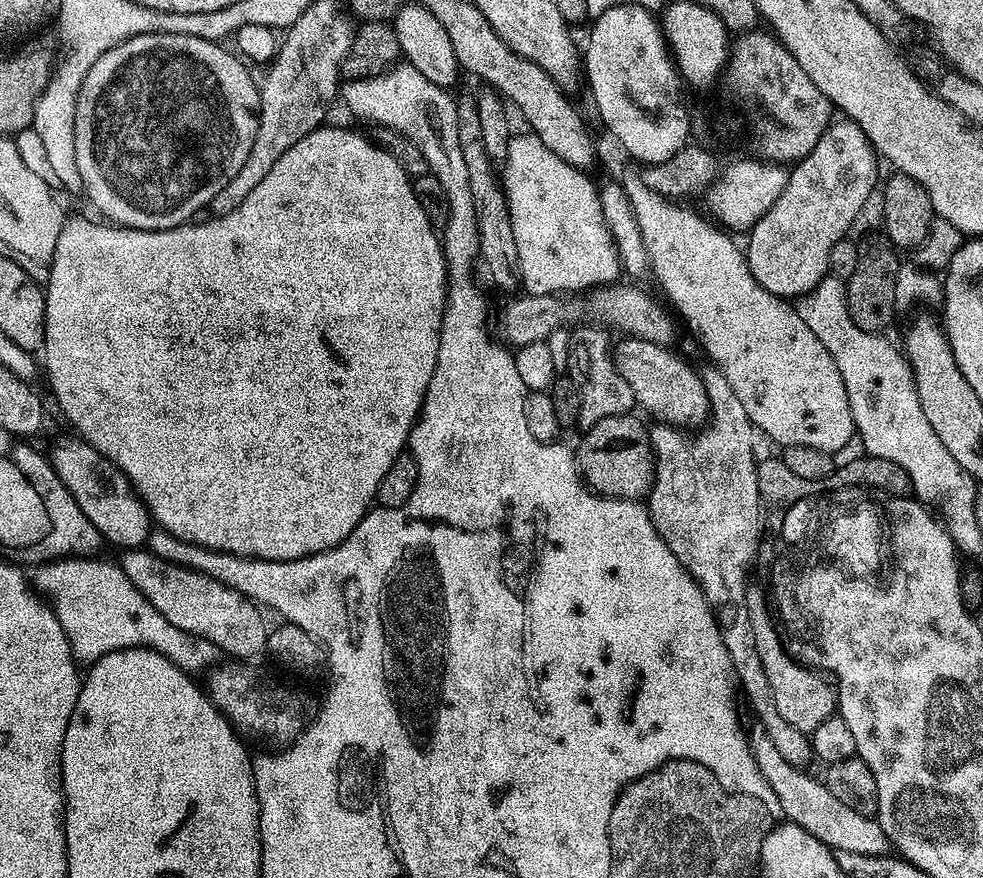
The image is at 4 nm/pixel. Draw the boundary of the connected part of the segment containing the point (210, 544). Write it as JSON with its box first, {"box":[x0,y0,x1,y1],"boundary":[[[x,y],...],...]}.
{"box":[42,126,450,560],"boundary":[[[321,126],[321,127],[318,127],[318,128],[315,128],[315,130],[313,130],[313,131],[312,131],[312,132],[311,132],[311,133],[310,133],[310,134],[306,134],[306,138],[302,138],[302,139],[301,139],[301,140],[299,140],[299,141],[298,141],[298,142],[294,142],[294,146],[290,146],[290,150],[286,150],[286,154],[282,154],[282,158],[278,158],[278,162],[274,162],[274,166],[273,166],[273,168],[272,168],[272,169],[270,169],[270,174],[266,174],[266,178],[262,178],[262,182],[258,182],[258,186],[254,186],[254,190],[250,190],[250,195],[248,195],[248,196],[247,196],[247,198],[246,198],[246,202],[242,202],[242,206],[238,206],[238,210],[234,210],[234,211],[233,211],[233,212],[231,212],[231,213],[230,213],[230,214],[226,214],[226,215],[225,215],[225,216],[218,216],[218,217],[215,217],[215,218],[214,218],[214,219],[212,219],[212,220],[211,220],[211,221],[210,221],[210,222],[208,222],[208,223],[207,223],[207,224],[206,224],[206,225],[196,225],[196,224],[191,224],[191,223],[186,223],[186,224],[182,224],[182,225],[180,225],[180,227],[179,227],[179,228],[161,228],[161,229],[160,229],[160,231],[159,231],[159,232],[148,232],[148,231],[147,231],[147,230],[145,230],[145,229],[144,229],[144,228],[125,228],[125,227],[123,227],[123,226],[109,226],[109,225],[108,225],[108,224],[107,224],[107,223],[104,223],[104,224],[105,224],[105,225],[104,225],[104,224],[95,224],[95,222],[94,222],[94,221],[92,221],[92,220],[72,220],[72,219],[69,219],[69,220],[68,220],[68,221],[67,221],[67,223],[65,223],[65,226],[64,226],[64,229],[63,229],[63,230],[62,230],[62,234],[61,234],[61,235],[60,235],[60,237],[59,237],[59,238],[58,238],[58,246],[57,246],[57,247],[56,247],[56,249],[55,249],[55,250],[54,250],[54,254],[53,254],[53,255],[52,255],[52,258],[51,258],[51,261],[50,261],[50,267],[49,267],[49,269],[48,269],[48,283],[47,283],[47,285],[46,285],[46,291],[45,291],[45,293],[44,293],[44,347],[43,347],[43,349],[42,349],[42,368],[43,368],[43,371],[44,371],[44,368],[45,368],[45,370],[46,370],[46,371],[48,371],[48,384],[49,384],[49,386],[50,386],[50,387],[52,387],[52,392],[53,392],[53,394],[54,394],[54,395],[56,395],[56,404],[57,404],[57,406],[58,406],[58,407],[60,407],[60,412],[61,412],[61,414],[62,414],[62,415],[64,415],[64,416],[65,416],[65,418],[66,418],[66,419],[68,419],[68,420],[69,420],[69,422],[70,422],[70,423],[72,423],[72,424],[73,424],[73,426],[74,426],[74,427],[76,427],[76,428],[77,428],[77,430],[78,430],[78,431],[80,431],[80,432],[77,432],[77,433],[79,433],[79,435],[80,435],[80,436],[81,436],[81,437],[83,437],[83,439],[85,439],[85,440],[87,440],[87,441],[88,441],[88,443],[90,443],[90,444],[93,444],[93,446],[94,446],[94,447],[95,447],[95,448],[96,448],[96,449],[97,449],[97,450],[98,450],[98,451],[99,451],[99,452],[100,452],[100,453],[101,453],[101,454],[102,454],[102,455],[104,455],[104,457],[106,457],[106,459],[108,459],[108,460],[109,460],[109,461],[110,461],[110,462],[111,462],[111,464],[117,464],[117,465],[118,465],[118,467],[119,467],[119,468],[120,468],[120,469],[121,469],[121,470],[122,470],[122,471],[124,471],[124,474],[125,474],[125,476],[127,476],[127,477],[128,477],[128,481],[130,481],[130,482],[131,482],[131,484],[132,484],[132,487],[133,487],[133,488],[135,488],[135,489],[136,489],[136,492],[137,492],[137,493],[138,493],[138,494],[139,494],[139,495],[140,495],[140,499],[141,499],[141,500],[143,500],[143,502],[144,502],[144,504],[145,504],[145,506],[146,506],[146,507],[147,507],[147,508],[148,508],[148,515],[149,515],[149,516],[151,516],[151,517],[152,517],[152,519],[153,519],[153,521],[155,521],[155,523],[156,523],[156,524],[157,524],[157,525],[159,525],[159,527],[160,527],[160,528],[161,528],[161,529],[163,529],[163,531],[165,531],[165,532],[169,532],[169,533],[170,533],[170,535],[172,535],[172,536],[177,536],[177,537],[178,537],[178,538],[179,538],[179,539],[180,539],[180,540],[185,540],[185,541],[186,541],[186,542],[190,542],[190,543],[191,543],[191,544],[197,544],[197,545],[198,545],[198,546],[202,546],[202,547],[203,547],[203,548],[213,548],[213,549],[214,549],[214,551],[216,551],[216,552],[229,552],[229,553],[230,553],[230,554],[234,554],[234,555],[235,555],[235,556],[249,556],[249,558],[250,558],[250,559],[252,559],[252,560],[301,560],[301,559],[302,559],[302,558],[303,558],[303,557],[304,557],[304,556],[313,556],[313,555],[314,555],[314,554],[318,554],[318,553],[319,553],[319,552],[325,552],[325,551],[326,551],[326,550],[330,550],[330,549],[331,549],[331,548],[333,548],[333,547],[334,547],[334,546],[338,546],[338,545],[339,545],[339,544],[341,544],[341,543],[342,543],[342,541],[344,541],[344,539],[345,539],[345,538],[347,538],[347,536],[348,536],[348,535],[350,535],[350,534],[351,534],[351,532],[352,532],[352,531],[353,531],[353,530],[354,530],[354,526],[358,526],[358,522],[359,522],[359,521],[360,521],[360,519],[362,519],[362,517],[364,517],[364,516],[365,516],[365,514],[367,514],[367,513],[368,513],[368,512],[369,512],[369,510],[370,510],[370,509],[371,509],[371,508],[372,508],[372,507],[373,507],[373,504],[374,504],[374,501],[375,501],[375,498],[376,498],[376,491],[377,491],[377,490],[378,490],[378,482],[382,482],[382,478],[386,478],[386,470],[390,470],[390,466],[394,466],[394,458],[398,458],[398,457],[399,457],[399,456],[400,456],[400,455],[402,455],[402,453],[403,453],[403,452],[404,452],[404,451],[405,451],[405,448],[406,448],[406,445],[407,445],[407,442],[408,442],[408,436],[409,436],[409,434],[411,434],[411,432],[412,432],[412,426],[413,426],[413,424],[415,424],[415,422],[416,422],[416,418],[417,418],[417,416],[419,416],[419,414],[420,414],[420,408],[421,408],[421,406],[423,406],[423,405],[424,405],[424,402],[425,402],[425,399],[424,399],[424,395],[425,395],[425,394],[426,394],[426,390],[427,390],[427,389],[428,389],[428,387],[429,387],[429,386],[430,386],[430,378],[434,378],[434,366],[435,366],[435,365],[436,365],[436,363],[437,363],[437,362],[438,362],[438,342],[439,342],[439,341],[440,341],[440,327],[441,327],[441,326],[442,326],[442,322],[443,322],[443,321],[444,321],[444,305],[445,305],[445,304],[447,304],[447,302],[448,302],[448,292],[449,292],[449,289],[450,289],[450,281],[449,281],[449,279],[448,279],[448,261],[447,261],[447,260],[445,260],[445,258],[444,258],[444,246],[443,246],[443,243],[442,243],[442,240],[441,240],[441,237],[440,237],[440,236],[439,236],[439,235],[438,235],[438,232],[437,232],[437,229],[435,229],[435,228],[433,228],[433,227],[432,227],[432,223],[431,223],[431,222],[430,222],[430,218],[426,218],[426,210],[422,210],[422,202],[418,202],[418,198],[417,198],[417,197],[416,197],[416,195],[415,195],[415,194],[414,194],[414,190],[413,190],[413,189],[412,189],[412,181],[413,181],[413,177],[411,177],[411,176],[409,176],[409,175],[408,175],[408,172],[407,172],[407,171],[406,171],[406,170],[402,170],[402,166],[401,166],[401,165],[400,165],[400,163],[399,163],[399,162],[397,162],[397,161],[396,161],[396,159],[394,159],[394,157],[393,157],[393,156],[392,156],[392,154],[391,154],[391,152],[389,152],[389,151],[388,151],[388,149],[387,149],[387,148],[385,148],[385,147],[383,147],[383,146],[381,146],[381,145],[380,145],[380,144],[379,144],[379,143],[376,143],[376,142],[373,142],[373,144],[371,144],[371,142],[370,142],[370,141],[368,141],[368,140],[367,140],[367,138],[366,138],[366,137],[364,137],[364,136],[363,136],[363,134],[362,134],[362,133],[360,133],[360,132],[355,132],[355,130],[354,130],[354,129],[352,129],[352,128],[328,128],[328,127],[329,127],[329,126]]]}

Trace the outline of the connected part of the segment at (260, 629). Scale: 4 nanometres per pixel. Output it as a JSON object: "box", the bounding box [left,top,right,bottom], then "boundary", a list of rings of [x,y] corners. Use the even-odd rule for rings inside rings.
{"box":[122,548,269,662],"boundary":[[[134,548],[123,553],[122,567],[126,578],[178,630],[186,630],[195,636],[201,636],[221,653],[237,656],[237,661],[248,662],[251,656],[263,653],[268,647],[269,625],[264,625],[260,617],[261,609],[241,592],[235,592],[230,586],[210,578],[196,569],[184,568],[179,562],[166,562],[145,550]]]}

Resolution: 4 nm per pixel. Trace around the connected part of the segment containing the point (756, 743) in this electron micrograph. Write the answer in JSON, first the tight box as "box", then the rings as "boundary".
{"box":[746,723,890,855],"boundary":[[[753,723],[752,733],[750,730],[746,737],[754,762],[762,772],[762,778],[766,778],[778,802],[782,802],[783,817],[789,823],[802,826],[806,834],[814,834],[814,838],[818,838],[818,842],[825,844],[833,853],[889,855],[890,845],[886,838],[886,830],[882,830],[880,821],[875,816],[858,814],[858,810],[834,798],[834,794],[830,794],[830,790],[824,785],[823,779],[816,777],[815,780],[810,773],[800,769],[803,767],[782,758],[782,753],[776,749],[774,742],[770,742],[770,734],[766,734],[760,723]]]}

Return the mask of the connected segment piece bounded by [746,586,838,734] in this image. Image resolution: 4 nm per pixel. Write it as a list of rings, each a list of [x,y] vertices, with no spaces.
[[[756,586],[749,587],[746,606],[750,614],[750,626],[754,629],[758,658],[762,661],[762,670],[766,670],[766,679],[770,681],[770,694],[774,698],[774,706],[778,706],[778,714],[782,714],[782,718],[786,718],[790,726],[811,734],[815,728],[822,726],[822,722],[826,722],[826,718],[830,718],[837,711],[838,693],[835,687],[819,671],[801,664],[788,653],[781,629],[770,611],[765,589],[763,592]]]

